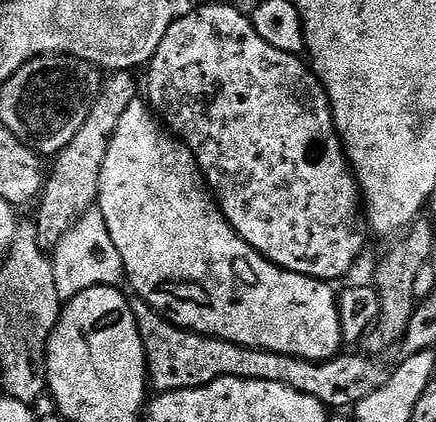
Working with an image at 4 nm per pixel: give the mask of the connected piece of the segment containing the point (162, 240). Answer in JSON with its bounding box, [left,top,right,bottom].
[99,100,343,361]

